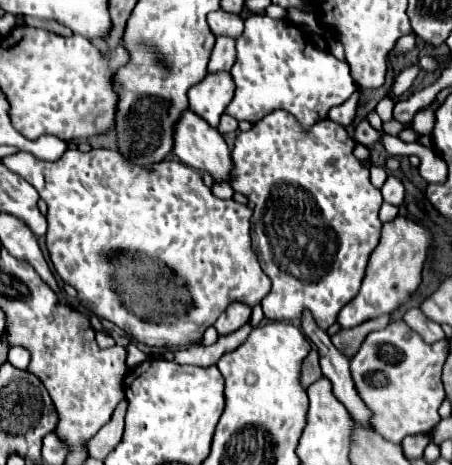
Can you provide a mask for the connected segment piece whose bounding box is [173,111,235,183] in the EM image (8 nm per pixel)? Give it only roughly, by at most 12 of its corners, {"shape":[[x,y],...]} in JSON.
{"shape":[[183,113],[173,153],[231,183],[227,143],[207,121]]}

